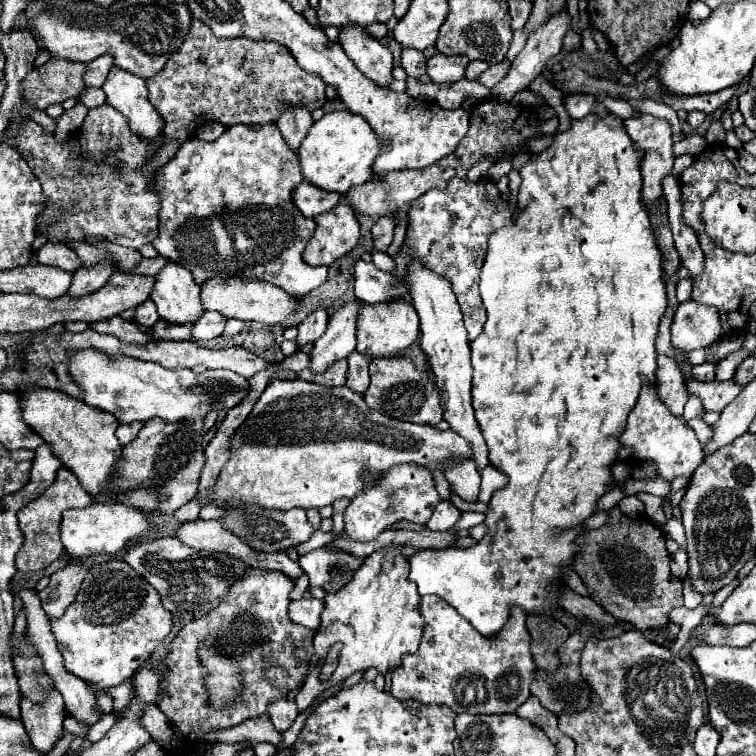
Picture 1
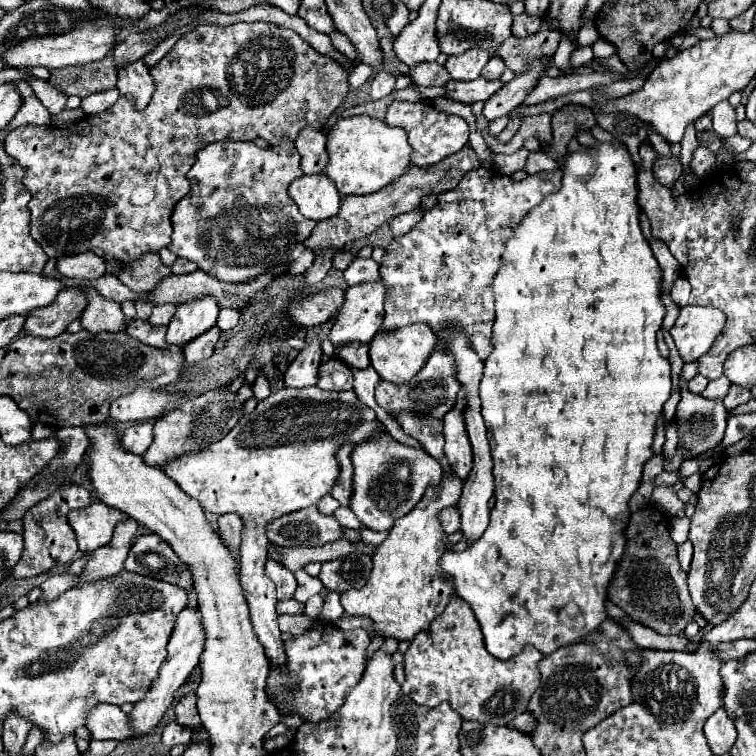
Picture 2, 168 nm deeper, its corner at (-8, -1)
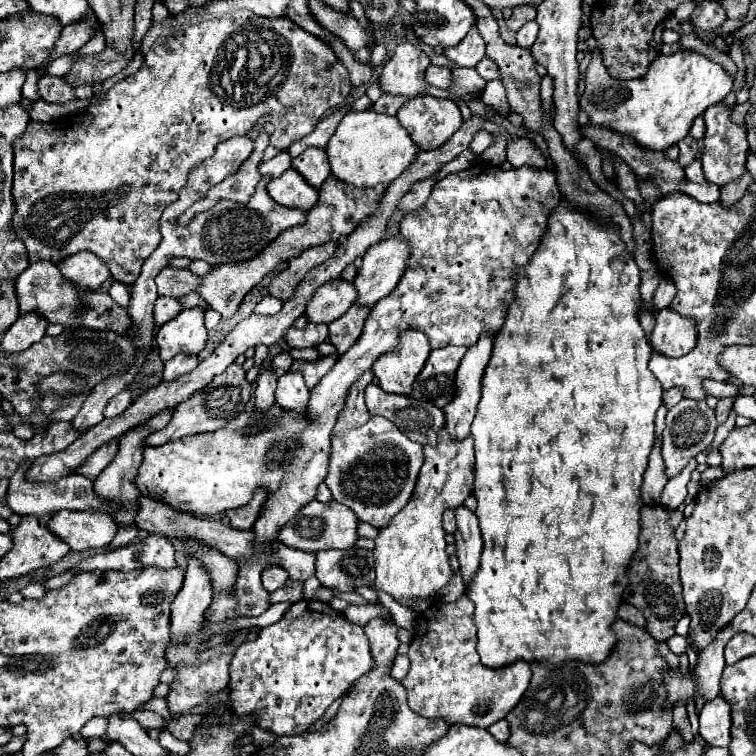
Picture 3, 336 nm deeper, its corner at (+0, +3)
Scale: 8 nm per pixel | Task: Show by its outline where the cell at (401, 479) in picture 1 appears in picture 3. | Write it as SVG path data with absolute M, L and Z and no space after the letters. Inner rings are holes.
M370 417L366 425L338 431L330 437L330 465L326 485L332 497L356 511L360 521L386 527L390 519L410 501L424 455L422 445L404 437L398 427L384 417Z

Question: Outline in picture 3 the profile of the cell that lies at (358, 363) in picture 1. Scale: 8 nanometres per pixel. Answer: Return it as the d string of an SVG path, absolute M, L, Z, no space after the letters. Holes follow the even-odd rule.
M352 305L348 313L344 313L340 319L336 319L328 325L330 341L336 347L338 355L348 351L356 343L356 339L360 337L360 331L364 327L364 319L368 317L368 311L370 311L368 307Z

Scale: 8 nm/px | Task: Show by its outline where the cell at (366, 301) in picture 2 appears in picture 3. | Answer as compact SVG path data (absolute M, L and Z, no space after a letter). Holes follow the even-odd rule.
M400 235L372 245L364 255L362 269L354 279L358 289L356 305L372 307L378 299L386 297L404 275L408 259L410 247Z

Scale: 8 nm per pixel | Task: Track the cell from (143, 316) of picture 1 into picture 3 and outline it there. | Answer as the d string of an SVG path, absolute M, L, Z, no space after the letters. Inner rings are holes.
M158 297L156 305L154 305L156 327L162 327L170 319L174 319L182 309L184 309L184 305L180 303L180 299L176 299L176 297Z

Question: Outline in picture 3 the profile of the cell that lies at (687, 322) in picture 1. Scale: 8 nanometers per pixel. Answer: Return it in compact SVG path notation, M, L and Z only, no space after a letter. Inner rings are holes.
M660 309L654 315L654 329L650 345L654 351L666 357L682 357L696 345L696 327L690 319L678 315L672 309Z

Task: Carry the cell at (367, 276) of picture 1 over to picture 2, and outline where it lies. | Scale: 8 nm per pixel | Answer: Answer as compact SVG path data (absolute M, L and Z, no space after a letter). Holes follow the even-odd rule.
M354 257L354 261L344 271L344 279L348 285L360 285L360 283L374 283L380 279L380 265L374 259L362 259Z

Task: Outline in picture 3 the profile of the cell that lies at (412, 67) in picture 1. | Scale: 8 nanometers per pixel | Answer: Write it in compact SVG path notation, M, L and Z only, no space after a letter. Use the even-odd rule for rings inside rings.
M430 65L426 71L426 81L438 89L450 89L452 87L452 71L448 67Z

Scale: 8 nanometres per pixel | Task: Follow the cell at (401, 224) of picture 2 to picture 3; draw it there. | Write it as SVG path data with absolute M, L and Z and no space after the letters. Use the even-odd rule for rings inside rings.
M430 175L428 179L422 179L422 181L414 183L414 185L412 185L412 189L410 189L402 199L400 199L398 209L402 209L402 211L410 213L410 211L414 211L414 209L422 207L422 205L426 203L426 199L428 199L428 195L430 195L430 191L432 191L434 183L436 183L436 175Z

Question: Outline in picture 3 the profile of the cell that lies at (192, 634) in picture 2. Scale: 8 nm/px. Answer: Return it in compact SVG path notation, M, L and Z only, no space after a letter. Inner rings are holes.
M188 553L188 567L186 567L186 577L184 577L184 587L180 589L180 593L176 595L174 603L172 603L172 621L170 621L170 637L172 639L180 639L180 643L184 643L184 637L194 633L198 627L204 625L204 613L212 603L212 577L208 575L208 569L196 559L196 555Z

